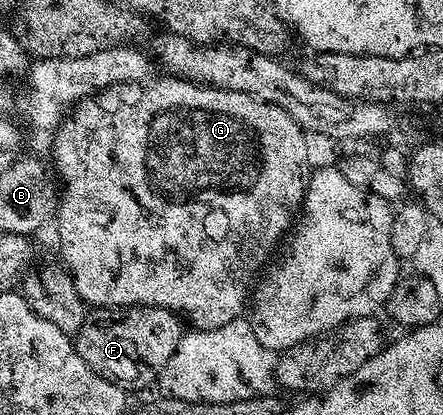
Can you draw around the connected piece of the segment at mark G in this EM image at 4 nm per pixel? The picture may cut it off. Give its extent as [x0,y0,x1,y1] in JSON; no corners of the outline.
[51,76,311,330]

